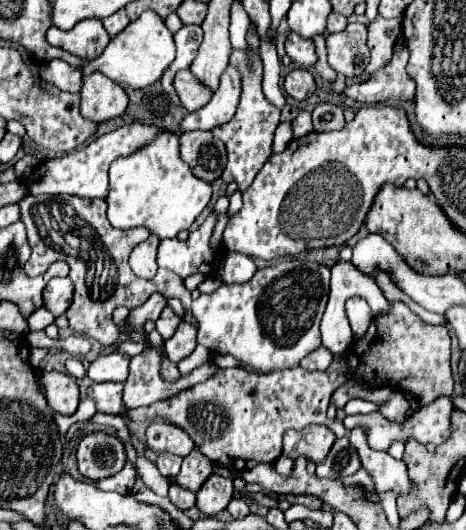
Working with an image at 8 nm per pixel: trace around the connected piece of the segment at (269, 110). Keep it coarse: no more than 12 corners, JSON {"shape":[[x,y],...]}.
{"shape":[[251,47],[229,65],[243,83],[233,119],[213,127],[227,147],[221,179],[245,191],[271,155],[281,111],[261,89]]}

